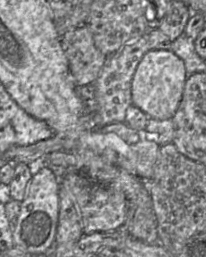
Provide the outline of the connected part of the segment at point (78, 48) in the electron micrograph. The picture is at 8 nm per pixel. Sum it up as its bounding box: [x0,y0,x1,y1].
[61,25,107,86]

